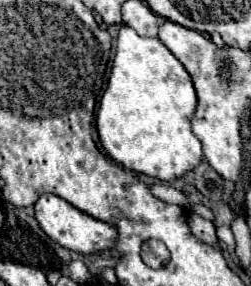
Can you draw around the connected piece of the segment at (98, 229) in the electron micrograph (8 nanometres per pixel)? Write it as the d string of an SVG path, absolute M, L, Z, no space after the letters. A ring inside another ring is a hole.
M41 195L39 201L35 203L35 217L37 217L41 229L55 243L59 243L61 247L71 249L75 253L81 253L81 255L91 255L91 253L101 253L105 249L111 249L119 235L113 225L79 211L77 207L73 207L71 203L67 203L65 199L61 199L57 195Z

